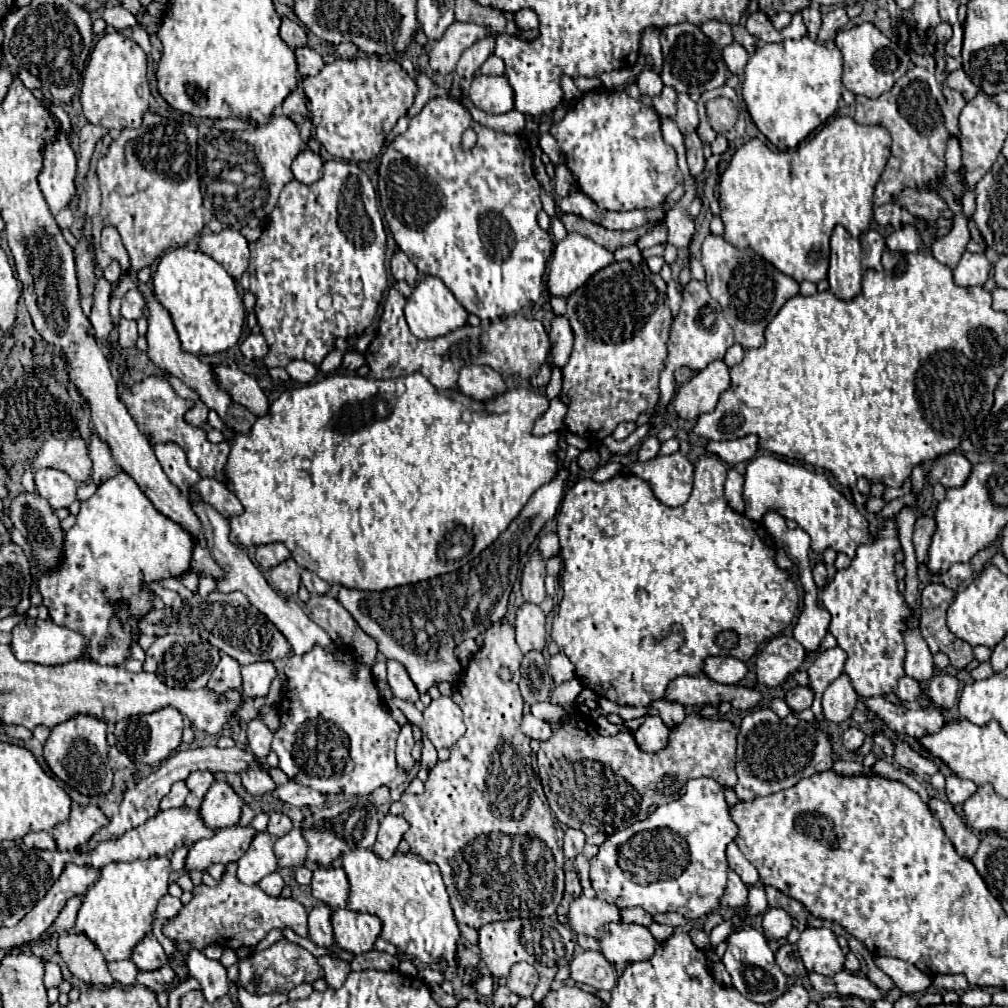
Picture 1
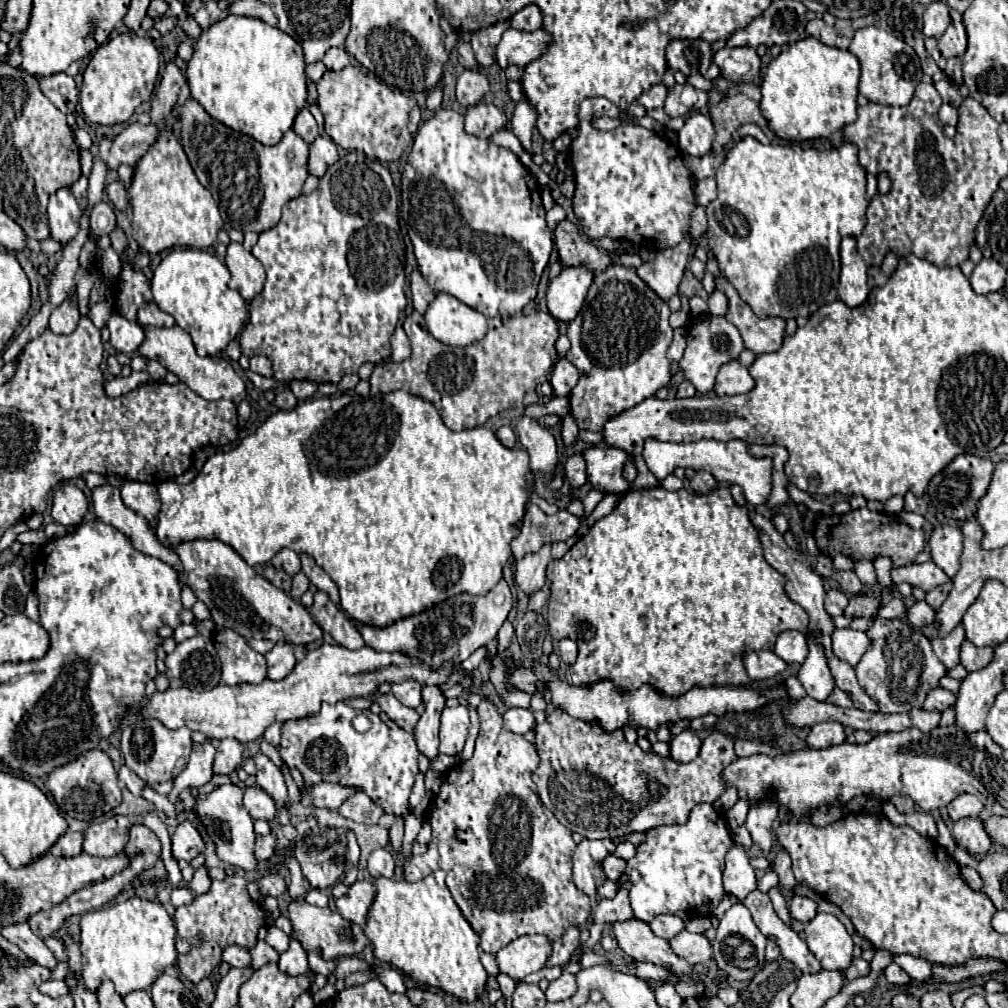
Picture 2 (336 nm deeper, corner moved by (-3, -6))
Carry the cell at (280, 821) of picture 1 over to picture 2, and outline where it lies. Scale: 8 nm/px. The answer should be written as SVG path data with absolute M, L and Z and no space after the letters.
M268 834L268 836L256 836L256 844L254 844L254 856L260 864L268 862L274 856L276 850L276 836Z

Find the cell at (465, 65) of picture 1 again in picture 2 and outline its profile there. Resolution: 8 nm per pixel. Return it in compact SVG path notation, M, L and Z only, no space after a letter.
M464 70L460 74L458 84L456 84L456 98L460 106L468 108L468 106L478 104L488 92L490 92L490 82L482 72Z

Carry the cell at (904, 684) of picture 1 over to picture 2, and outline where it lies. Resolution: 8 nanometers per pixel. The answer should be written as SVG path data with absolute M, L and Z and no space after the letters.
M936 688L932 692L928 692L926 702L924 702L924 710L936 710L936 712L944 712L946 708L956 704L956 696L944 688Z

